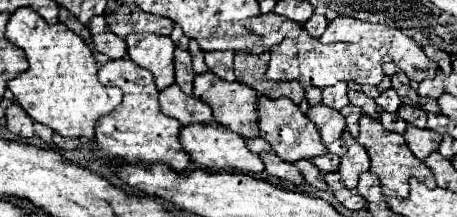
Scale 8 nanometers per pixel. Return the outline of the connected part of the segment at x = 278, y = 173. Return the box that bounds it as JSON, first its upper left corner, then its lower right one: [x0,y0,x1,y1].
[259,151,303,185]

